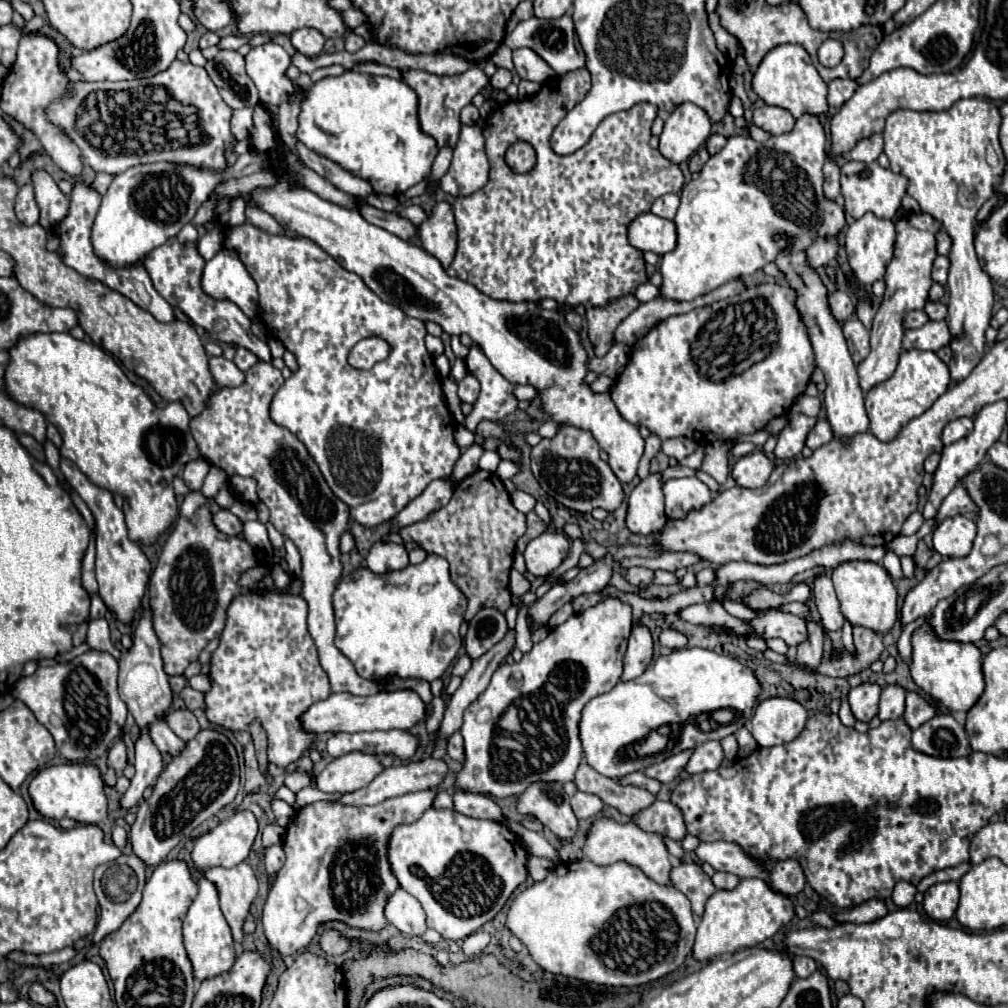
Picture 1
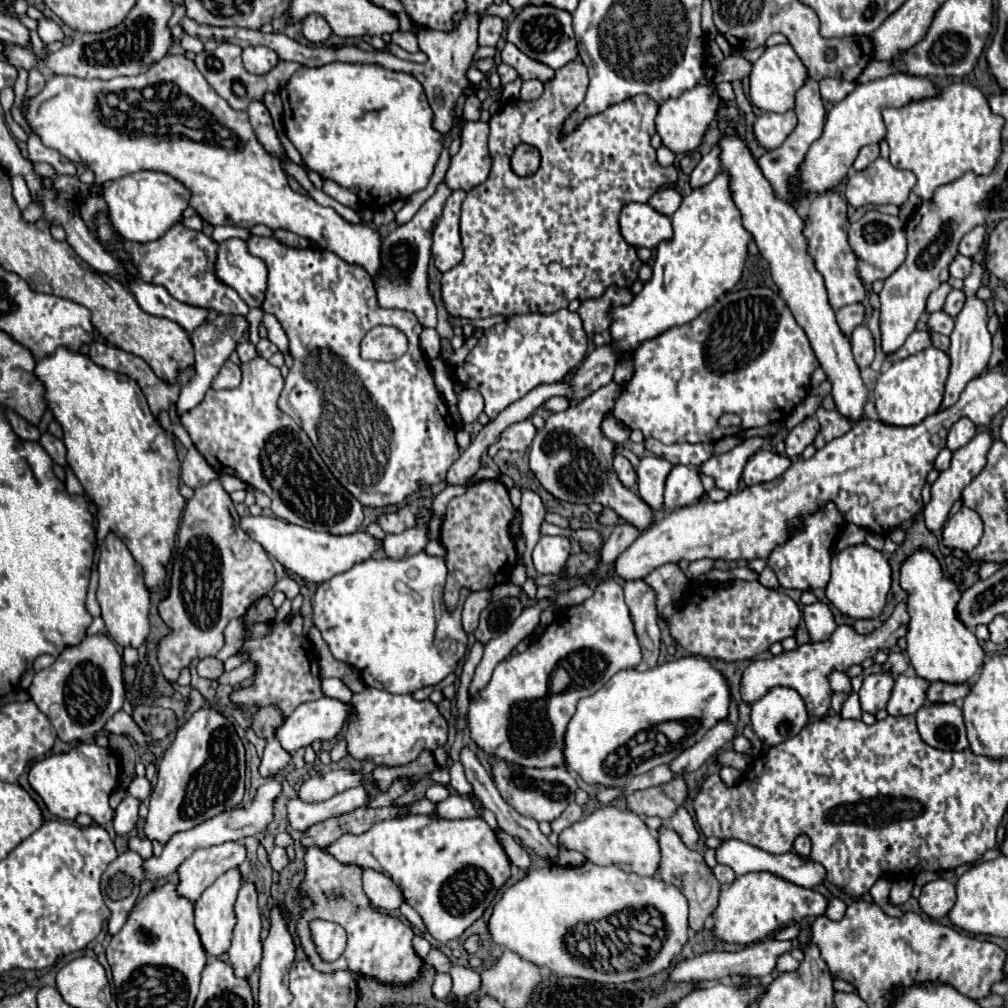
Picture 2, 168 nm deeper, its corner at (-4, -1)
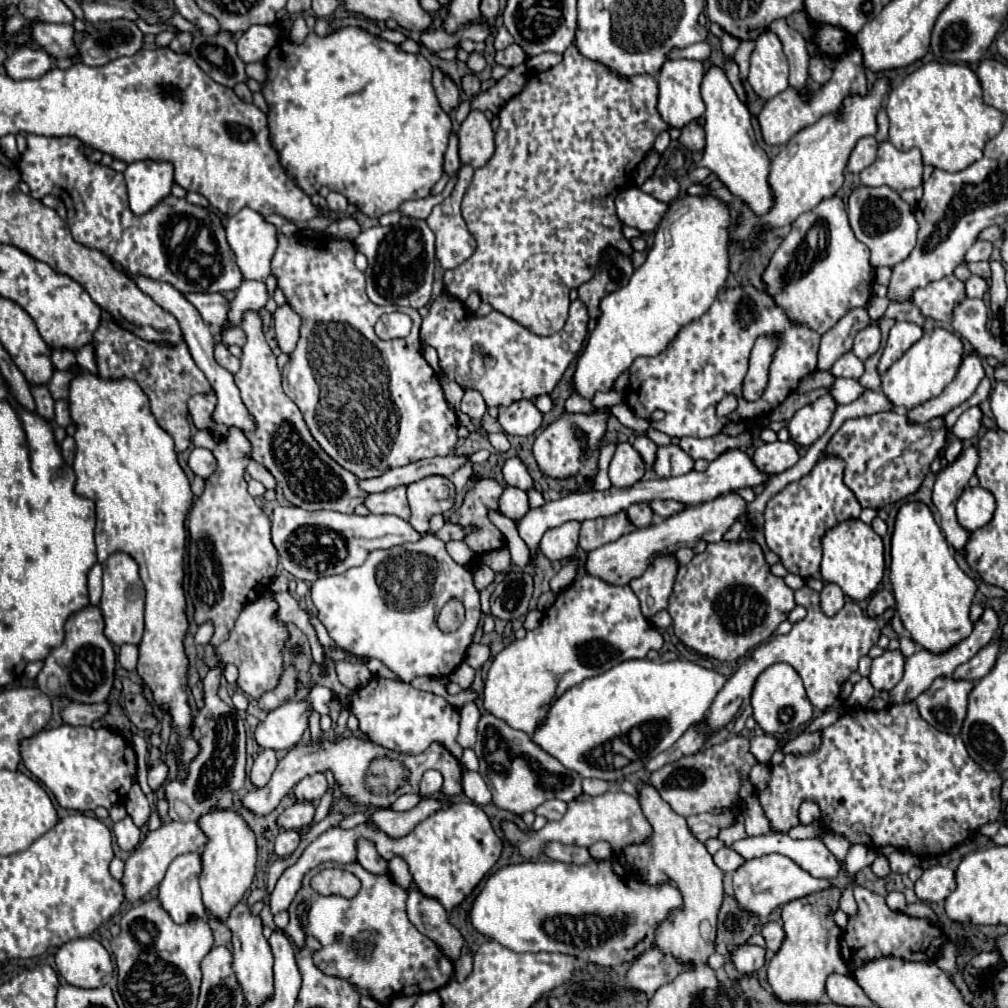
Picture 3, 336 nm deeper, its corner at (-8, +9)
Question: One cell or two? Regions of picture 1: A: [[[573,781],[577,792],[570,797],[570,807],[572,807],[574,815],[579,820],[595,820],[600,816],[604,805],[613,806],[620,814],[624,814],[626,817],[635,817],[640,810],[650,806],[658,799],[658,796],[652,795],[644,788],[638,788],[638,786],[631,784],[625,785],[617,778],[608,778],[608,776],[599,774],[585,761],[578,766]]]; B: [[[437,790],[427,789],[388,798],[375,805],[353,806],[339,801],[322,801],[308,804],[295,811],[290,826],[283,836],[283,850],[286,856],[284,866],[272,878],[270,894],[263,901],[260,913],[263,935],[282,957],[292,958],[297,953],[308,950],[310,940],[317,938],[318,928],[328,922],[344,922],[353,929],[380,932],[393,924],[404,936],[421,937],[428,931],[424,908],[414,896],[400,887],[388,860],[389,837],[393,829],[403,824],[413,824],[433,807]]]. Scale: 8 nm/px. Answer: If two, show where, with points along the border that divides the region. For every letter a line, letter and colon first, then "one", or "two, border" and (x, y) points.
A: two, border (577, 791), (594, 793), (599, 797), (603, 805)
B: two, border (400, 888), (398, 887), (388, 897), (384, 905), (383, 914), (388, 922)

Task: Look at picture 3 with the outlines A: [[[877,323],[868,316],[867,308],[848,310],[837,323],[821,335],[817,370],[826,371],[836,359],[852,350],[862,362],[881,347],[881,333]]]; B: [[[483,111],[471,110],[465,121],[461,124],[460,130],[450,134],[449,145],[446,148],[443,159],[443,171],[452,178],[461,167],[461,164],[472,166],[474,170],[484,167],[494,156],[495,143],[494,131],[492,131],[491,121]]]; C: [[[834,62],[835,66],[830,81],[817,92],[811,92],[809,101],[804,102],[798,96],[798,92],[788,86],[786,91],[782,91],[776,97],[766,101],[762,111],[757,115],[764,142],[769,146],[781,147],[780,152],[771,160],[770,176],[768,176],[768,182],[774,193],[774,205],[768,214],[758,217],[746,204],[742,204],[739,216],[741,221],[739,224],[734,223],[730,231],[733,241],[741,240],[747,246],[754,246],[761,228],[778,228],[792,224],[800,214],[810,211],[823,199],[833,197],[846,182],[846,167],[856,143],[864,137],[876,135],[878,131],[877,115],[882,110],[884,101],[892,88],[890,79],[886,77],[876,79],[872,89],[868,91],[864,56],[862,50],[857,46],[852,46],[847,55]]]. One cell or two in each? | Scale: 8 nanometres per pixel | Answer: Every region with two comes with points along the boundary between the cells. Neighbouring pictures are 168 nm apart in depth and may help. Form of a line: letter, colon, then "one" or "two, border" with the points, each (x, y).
A: two, border (873, 324), (862, 328), (854, 336), (851, 349)
B: two, border (455, 133), (458, 141), (458, 158), (461, 163)
C: two, border (867, 92), (849, 94), (836, 112), (824, 114), (813, 123), (804, 126), (780, 146)

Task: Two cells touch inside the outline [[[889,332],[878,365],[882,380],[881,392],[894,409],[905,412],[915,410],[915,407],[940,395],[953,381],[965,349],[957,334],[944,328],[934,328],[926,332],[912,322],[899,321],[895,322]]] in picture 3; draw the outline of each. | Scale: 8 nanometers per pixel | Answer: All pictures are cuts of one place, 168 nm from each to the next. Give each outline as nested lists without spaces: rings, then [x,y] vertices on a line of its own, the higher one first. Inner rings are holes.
[[[909,321],[895,322],[889,332],[890,335],[888,335],[888,341],[878,365],[878,372],[881,374],[884,374],[892,363],[900,359],[924,335],[924,331],[919,325]]]
[[[944,328],[924,331],[922,339],[914,343],[900,359],[881,374],[881,392],[889,399],[894,409],[905,412],[915,410],[915,407],[927,403],[944,391],[956,376],[965,354],[960,340],[955,332]]]

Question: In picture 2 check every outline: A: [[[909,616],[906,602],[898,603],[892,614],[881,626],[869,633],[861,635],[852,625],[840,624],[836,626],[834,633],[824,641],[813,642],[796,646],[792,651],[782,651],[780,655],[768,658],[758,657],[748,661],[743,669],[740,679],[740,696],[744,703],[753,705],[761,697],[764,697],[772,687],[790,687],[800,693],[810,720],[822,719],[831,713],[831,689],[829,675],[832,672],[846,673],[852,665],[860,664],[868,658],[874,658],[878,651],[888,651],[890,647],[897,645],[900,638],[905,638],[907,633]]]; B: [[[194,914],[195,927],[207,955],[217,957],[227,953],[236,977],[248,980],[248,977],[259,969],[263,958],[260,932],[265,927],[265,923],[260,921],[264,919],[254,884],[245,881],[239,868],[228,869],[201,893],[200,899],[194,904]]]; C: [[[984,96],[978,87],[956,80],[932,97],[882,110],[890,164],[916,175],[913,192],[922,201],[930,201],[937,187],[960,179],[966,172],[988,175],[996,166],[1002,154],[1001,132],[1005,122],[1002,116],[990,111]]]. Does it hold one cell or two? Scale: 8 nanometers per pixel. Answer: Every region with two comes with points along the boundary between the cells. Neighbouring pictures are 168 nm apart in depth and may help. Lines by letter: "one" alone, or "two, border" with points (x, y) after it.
A: one
B: two, border (245, 881), (240, 886), (234, 903), (236, 921), (227, 952)
C: one

